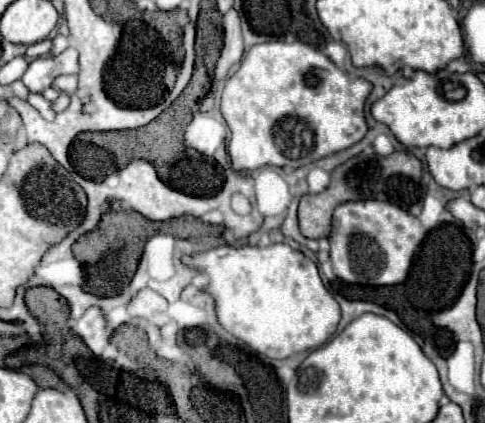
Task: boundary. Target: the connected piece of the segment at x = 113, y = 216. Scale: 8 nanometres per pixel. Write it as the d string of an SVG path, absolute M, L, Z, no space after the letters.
M109 211L101 217L99 229L87 233L73 245L75 257L81 261L87 283L85 289L95 295L117 295L125 289L139 265L139 237L145 237L147 221L141 221L141 215L131 215L131 211Z

